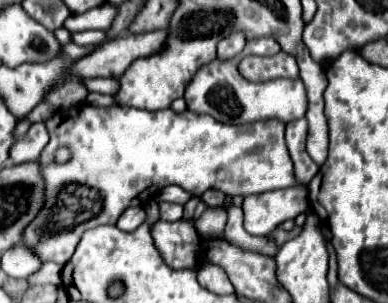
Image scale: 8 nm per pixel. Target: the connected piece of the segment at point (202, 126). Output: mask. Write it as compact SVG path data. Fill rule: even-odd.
M81 104L69 110L57 110L49 120L45 120L45 128L51 140L37 160L41 180L45 184L45 204L39 210L39 216L23 230L23 246L33 250L43 262L53 260L65 266L83 232L103 224L117 224L119 216L129 206L145 206L147 200L155 198L169 184L177 184L193 196L201 196L205 190L215 188L229 198L247 198L251 194L301 186L293 176L291 156L287 154L283 136L285 126L277 120L231 126L221 124L211 116L199 116L191 110L175 114L173 110L149 112L131 106L99 108ZM61 146L69 146L69 150L73 150L73 158L67 164L55 162L55 150Z

